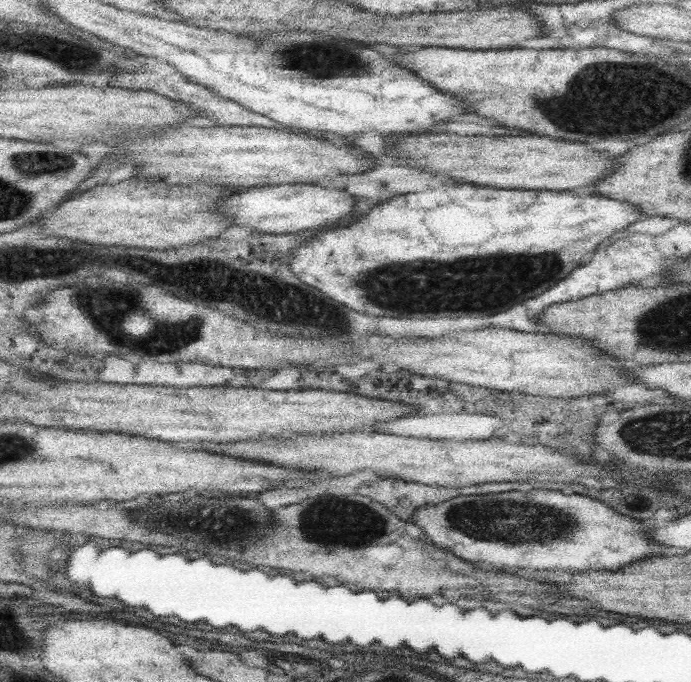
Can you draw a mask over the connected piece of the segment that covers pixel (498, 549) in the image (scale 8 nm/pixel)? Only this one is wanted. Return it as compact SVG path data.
M509 488L507 492L461 495L452 498L451 500L440 502L439 504L425 505L414 514L412 526L414 531L420 535L421 538L430 541L435 546L446 548L447 550L453 552L453 554L461 556L462 558L472 562L481 560L484 563L489 564L494 569L545 569L550 571L561 569L570 573L583 572L587 569L614 571L617 570L617 568L621 568L621 566L625 566L625 564L629 564L629 562L633 562L633 560L643 560L643 558L649 558L653 556L653 554L663 555L665 553L671 553L671 551L665 548L665 546L662 546L662 544L657 544L656 542L647 540L648 528L643 527L643 525L633 524L631 520L635 519L633 519L633 517L616 513L615 510L611 509L611 507L587 495L577 493L562 494L560 491L548 489L532 489L527 492L513 492L513 490Z

